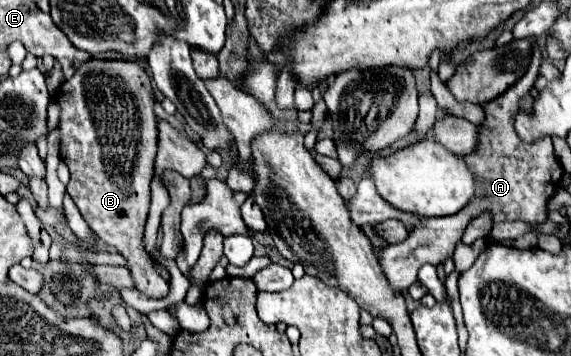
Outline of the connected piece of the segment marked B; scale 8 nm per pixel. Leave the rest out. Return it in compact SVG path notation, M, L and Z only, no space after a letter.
M89 59L75 75L57 89L55 101L61 107L59 133L61 133L61 159L71 171L67 193L73 197L87 225L111 247L115 247L125 259L133 275L135 289L147 297L161 299L169 293L167 281L157 273L153 257L143 247L143 229L149 213L149 183L153 179L153 163L159 141L159 119L153 111L155 93L151 79L137 61L123 59Z

